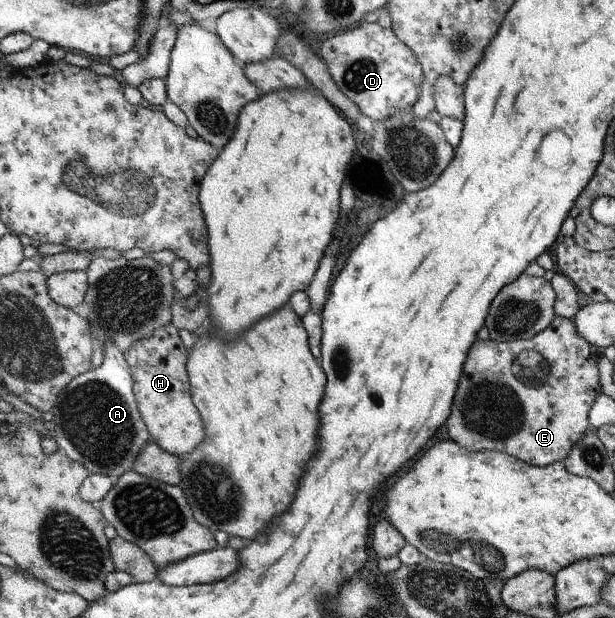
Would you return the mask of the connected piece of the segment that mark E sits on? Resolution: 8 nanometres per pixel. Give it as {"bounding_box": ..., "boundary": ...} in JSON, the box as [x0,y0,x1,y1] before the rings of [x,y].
{"bounding_box":[447,316,599,467],"boundary":[[[556,316],[555,321],[548,329],[528,340],[520,339],[508,342],[495,342],[495,340],[483,342],[481,340],[481,342],[477,342],[477,346],[473,346],[473,354],[469,354],[469,366],[465,366],[465,378],[461,378],[461,390],[457,390],[457,406],[453,406],[453,414],[449,416],[447,434],[451,436],[451,440],[459,442],[460,446],[467,447],[468,450],[503,452],[539,467],[562,462],[568,458],[573,446],[581,440],[581,434],[585,432],[585,428],[589,424],[589,420],[587,420],[589,410],[597,398],[597,386],[599,386],[599,370],[595,364],[597,364],[597,354],[591,352],[591,344],[585,338],[581,338],[579,332],[575,332],[575,326],[571,320],[561,316]]]}

